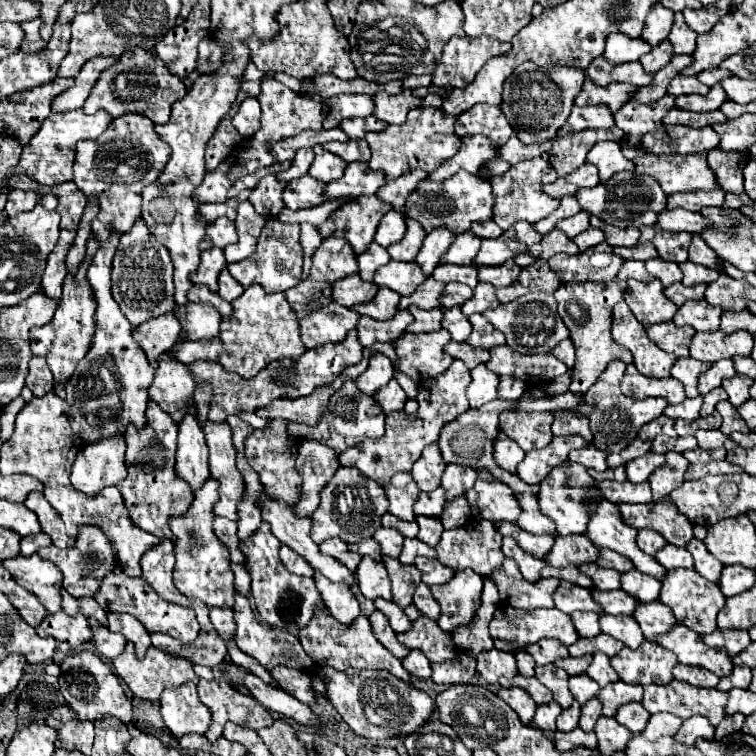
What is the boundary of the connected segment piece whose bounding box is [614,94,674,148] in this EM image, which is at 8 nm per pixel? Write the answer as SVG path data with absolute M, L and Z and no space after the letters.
M666 94L658 102L652 104L640 104L640 102L626 102L616 114L616 126L624 130L626 138L624 144L628 148L640 148L642 136L646 132L658 130L662 126L662 118L668 114L668 110L674 106L674 96Z

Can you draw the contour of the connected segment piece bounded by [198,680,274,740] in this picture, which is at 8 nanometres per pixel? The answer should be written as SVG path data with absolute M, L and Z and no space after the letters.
M200 680L198 696L212 712L212 726L206 732L208 740L218 740L228 720L252 730L266 728L274 722L270 712L262 704L258 704L252 696L240 694L228 682Z

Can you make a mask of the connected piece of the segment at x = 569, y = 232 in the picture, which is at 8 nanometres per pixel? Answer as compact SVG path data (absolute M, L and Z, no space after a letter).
M582 210L582 212L578 212L576 216L570 216L570 218L560 220L560 222L556 224L556 228L558 228L558 230L562 230L568 238L574 238L574 236L578 236L582 230L590 228L588 218L590 218L590 214L586 214L586 212Z

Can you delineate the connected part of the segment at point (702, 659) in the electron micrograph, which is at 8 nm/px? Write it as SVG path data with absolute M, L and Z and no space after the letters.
M674 626L670 634L664 634L664 638L658 638L658 644L672 650L678 656L680 664L688 666L702 666L716 676L724 678L734 670L734 664L726 650L722 648L710 648L700 640L700 634L690 630L688 626Z

